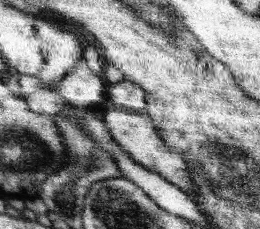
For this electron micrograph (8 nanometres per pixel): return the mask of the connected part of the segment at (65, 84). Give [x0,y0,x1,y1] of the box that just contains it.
[48,59,107,108]

